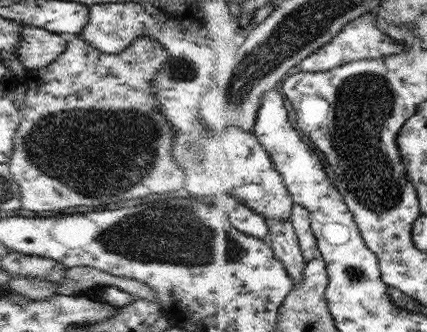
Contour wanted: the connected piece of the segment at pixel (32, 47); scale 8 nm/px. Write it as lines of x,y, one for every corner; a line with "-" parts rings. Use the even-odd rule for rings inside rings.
23,23
16,55
26,70
49,67
65,52
66,40
65,35

